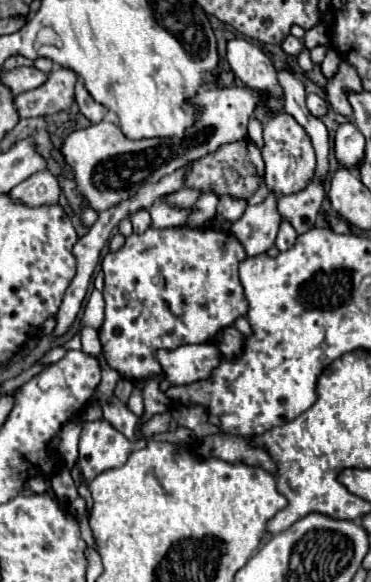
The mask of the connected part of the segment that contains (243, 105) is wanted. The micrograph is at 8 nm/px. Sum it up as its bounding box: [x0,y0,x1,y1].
[59,86,263,212]

